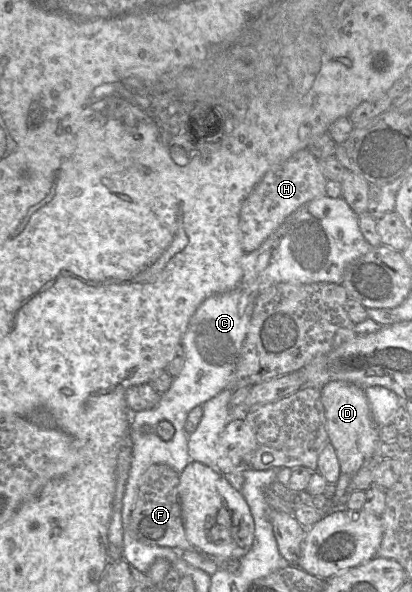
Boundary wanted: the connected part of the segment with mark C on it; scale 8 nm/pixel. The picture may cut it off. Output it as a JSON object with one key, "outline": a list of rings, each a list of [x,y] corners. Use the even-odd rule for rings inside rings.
{"outline":[[[324,195],[300,206],[284,220],[258,249],[243,254],[241,258],[243,276],[239,285],[234,290],[207,297],[190,318],[182,337],[185,363],[180,374],[173,378],[169,390],[161,394],[160,400],[154,408],[131,413],[130,442],[132,446],[132,462],[126,482],[123,506],[124,515],[122,515],[123,532],[125,530],[125,520],[130,521],[131,512],[139,491],[140,479],[150,466],[165,464],[181,474],[190,462],[197,462],[192,461],[188,455],[188,438],[190,434],[185,430],[187,416],[194,407],[202,406],[205,402],[226,389],[236,368],[254,304],[259,294],[271,285],[280,282],[342,284],[347,266],[367,253],[371,247],[361,233],[358,215],[351,209],[348,203],[342,197],[331,198]],[[161,421],[168,421],[174,427],[174,436],[169,441],[164,441],[157,435],[157,425]],[[144,426],[152,427],[152,433],[146,433],[143,429]]]}

